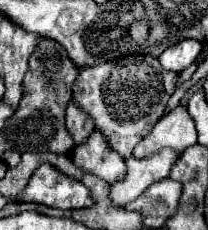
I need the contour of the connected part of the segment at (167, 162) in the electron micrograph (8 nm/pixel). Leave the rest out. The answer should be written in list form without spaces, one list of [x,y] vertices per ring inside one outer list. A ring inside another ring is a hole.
[[[156,153],[154,157],[146,157],[146,161],[138,161],[134,157],[128,157],[126,159],[126,177],[122,181],[116,181],[116,183],[110,183],[110,191],[108,191],[108,197],[110,197],[110,203],[118,209],[124,209],[130,201],[134,201],[136,197],[140,197],[140,193],[152,185],[154,181],[162,179],[162,177],[168,177],[168,171],[172,169],[174,161],[178,157],[174,157],[174,153]]]

